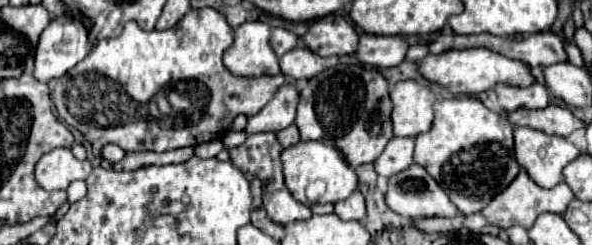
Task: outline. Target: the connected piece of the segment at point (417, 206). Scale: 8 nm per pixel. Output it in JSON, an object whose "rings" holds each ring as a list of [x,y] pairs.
{"rings":[[[410,165],[406,171],[390,177],[386,191],[386,205],[402,217],[408,219],[424,219],[424,217],[456,217],[458,209],[452,205],[442,187],[426,173],[420,165]]]}

